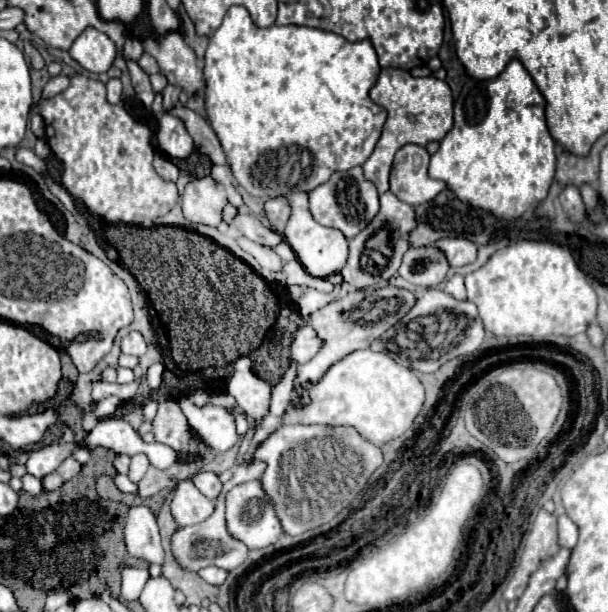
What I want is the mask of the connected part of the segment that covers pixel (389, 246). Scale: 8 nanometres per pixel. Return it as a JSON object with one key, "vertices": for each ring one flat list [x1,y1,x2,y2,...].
{"vertices":[[386,192,380,196,380,212,376,218,358,234,350,240,350,254,348,254,348,264,342,268,344,282,356,286,358,290,366,288,376,288,384,286,390,276,394,276,400,268,400,260,404,252,410,248,408,244,408,234,414,230,416,220,414,220,414,208,400,198,396,198,392,192]]}

